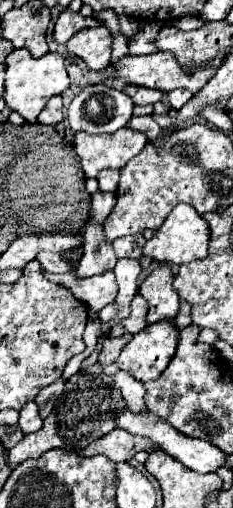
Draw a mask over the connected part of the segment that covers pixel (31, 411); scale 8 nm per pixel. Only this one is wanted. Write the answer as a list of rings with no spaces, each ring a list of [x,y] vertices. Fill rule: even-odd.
[[[28,402],[22,410],[20,410],[20,428],[24,434],[30,432],[38,432],[42,428],[42,418],[38,414],[38,404],[36,402]]]

